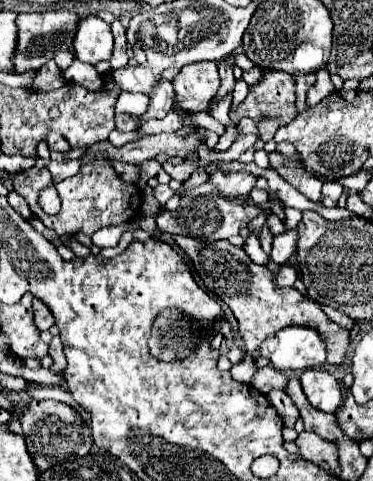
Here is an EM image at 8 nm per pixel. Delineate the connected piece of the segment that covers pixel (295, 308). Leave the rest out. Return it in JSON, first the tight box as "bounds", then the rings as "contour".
{"bounds":[172,236,350,366],"contour":[[[172,236],[172,238],[186,252],[206,288],[214,292],[218,298],[222,298],[236,316],[238,332],[244,340],[248,354],[254,354],[270,334],[276,334],[280,328],[298,324],[298,326],[312,326],[318,330],[318,334],[324,338],[328,346],[328,364],[342,366],[346,362],[350,352],[350,330],[326,318],[320,306],[308,302],[298,290],[278,288],[274,282],[274,274],[266,266],[254,264],[242,248],[232,246],[228,240],[200,240],[190,236]]]}

